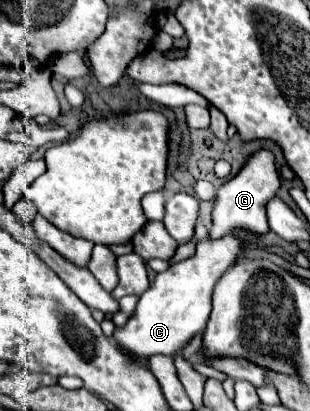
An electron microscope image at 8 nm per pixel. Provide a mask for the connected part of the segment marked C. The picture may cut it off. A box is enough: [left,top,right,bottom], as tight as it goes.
[113,236,241,364]

